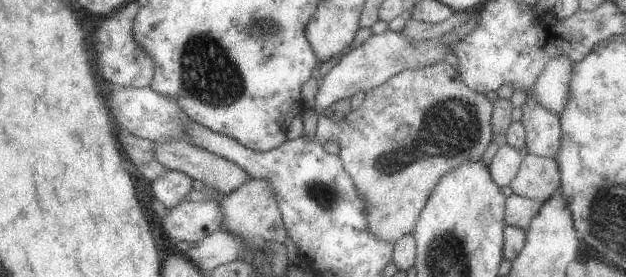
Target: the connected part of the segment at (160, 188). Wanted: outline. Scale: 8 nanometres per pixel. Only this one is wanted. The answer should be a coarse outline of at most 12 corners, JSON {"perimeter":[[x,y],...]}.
{"perimeter":[[166,169],[152,181],[154,197],[165,209],[186,200],[193,179]]}

